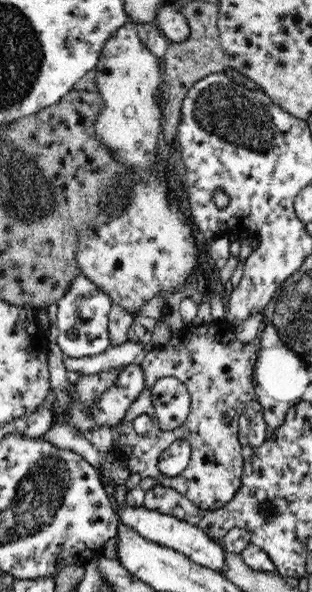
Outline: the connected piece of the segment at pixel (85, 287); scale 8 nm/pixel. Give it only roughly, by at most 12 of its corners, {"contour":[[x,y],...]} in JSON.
{"contour":[[78,274],[57,303],[55,340],[68,357],[111,347],[114,303]]}

